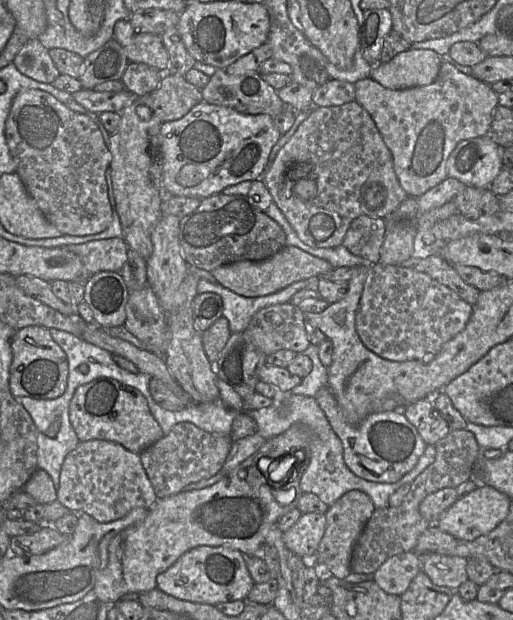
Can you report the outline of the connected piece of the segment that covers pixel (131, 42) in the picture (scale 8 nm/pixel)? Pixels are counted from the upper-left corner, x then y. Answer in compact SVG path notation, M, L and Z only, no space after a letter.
M128 19L114 26L113 38L122 46L129 62L144 63L160 73L168 69L168 53L161 35L136 31Z

